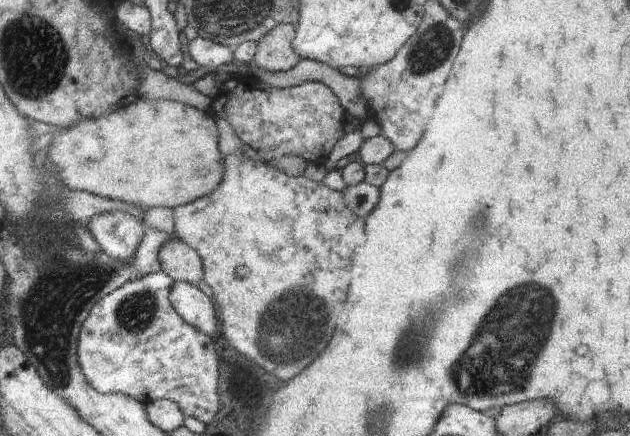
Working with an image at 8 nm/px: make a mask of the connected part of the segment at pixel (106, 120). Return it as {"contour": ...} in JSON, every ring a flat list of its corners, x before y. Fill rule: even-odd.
{"contour":[[141,98,137,102,103,114,99,118,83,117,75,126,54,132,44,162,46,171,69,188,89,190,99,196,124,200,139,208,175,209,213,194,226,176,223,154,219,150,219,126,216,119,191,105,169,99]]}

